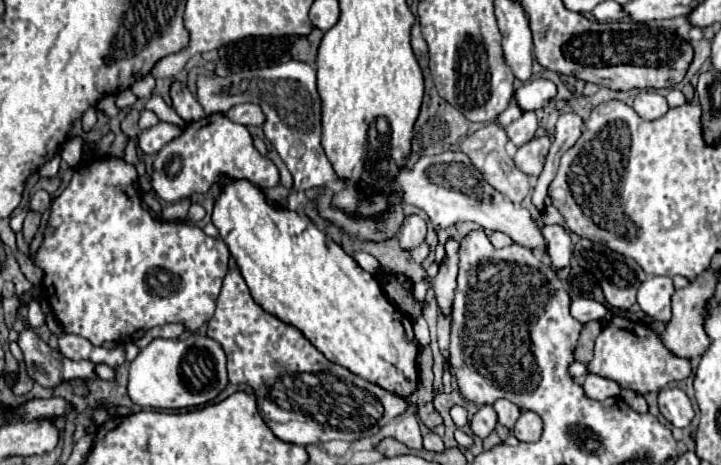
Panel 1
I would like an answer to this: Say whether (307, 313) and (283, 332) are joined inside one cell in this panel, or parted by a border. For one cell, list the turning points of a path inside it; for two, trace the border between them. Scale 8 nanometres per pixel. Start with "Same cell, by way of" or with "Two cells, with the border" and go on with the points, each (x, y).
Two cells, with the border (249, 290), (253, 299), (265, 311), (276, 315), (281, 321), (290, 323), (293, 327), (299, 329), (333, 363)

